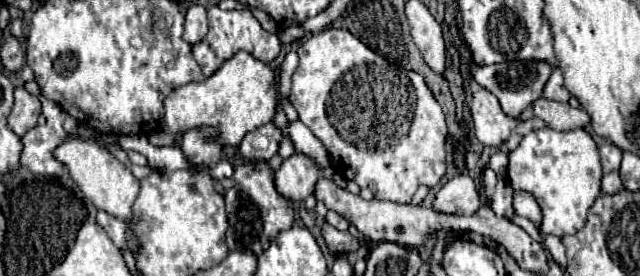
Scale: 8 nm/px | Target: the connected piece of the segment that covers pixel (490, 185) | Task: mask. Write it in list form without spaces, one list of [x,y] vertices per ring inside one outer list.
[[[487,168],[483,174],[483,188],[485,188],[487,200],[491,200],[491,196],[495,194],[495,184],[497,184],[497,174],[491,168]]]

